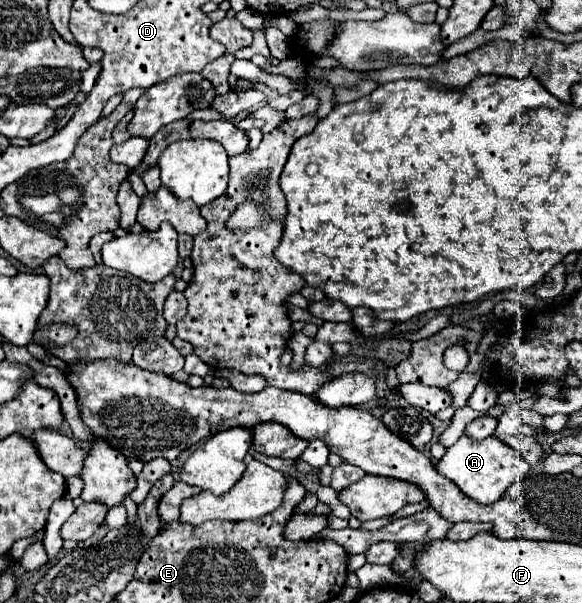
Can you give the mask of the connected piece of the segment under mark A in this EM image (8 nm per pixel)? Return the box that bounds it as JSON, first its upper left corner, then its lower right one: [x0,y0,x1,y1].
[436,435,530,505]

